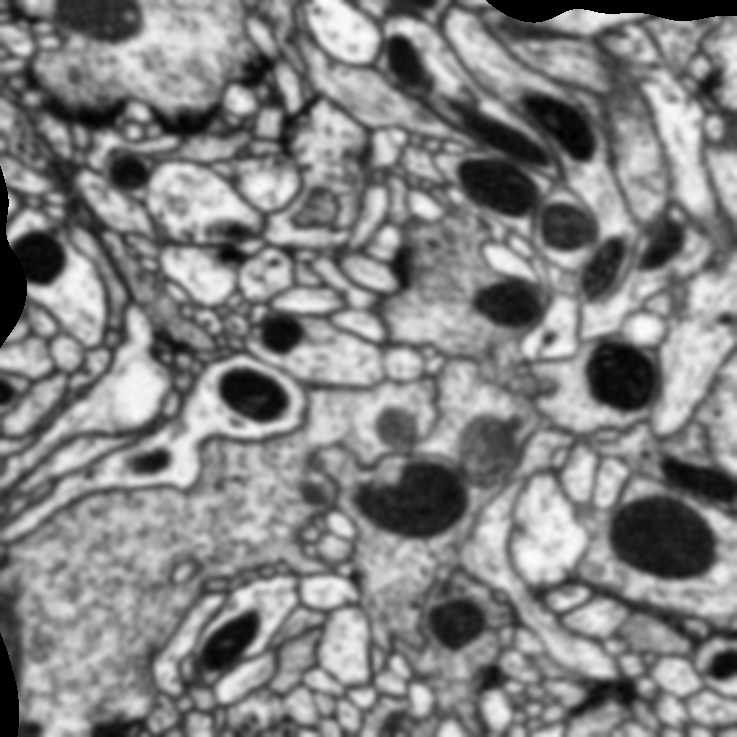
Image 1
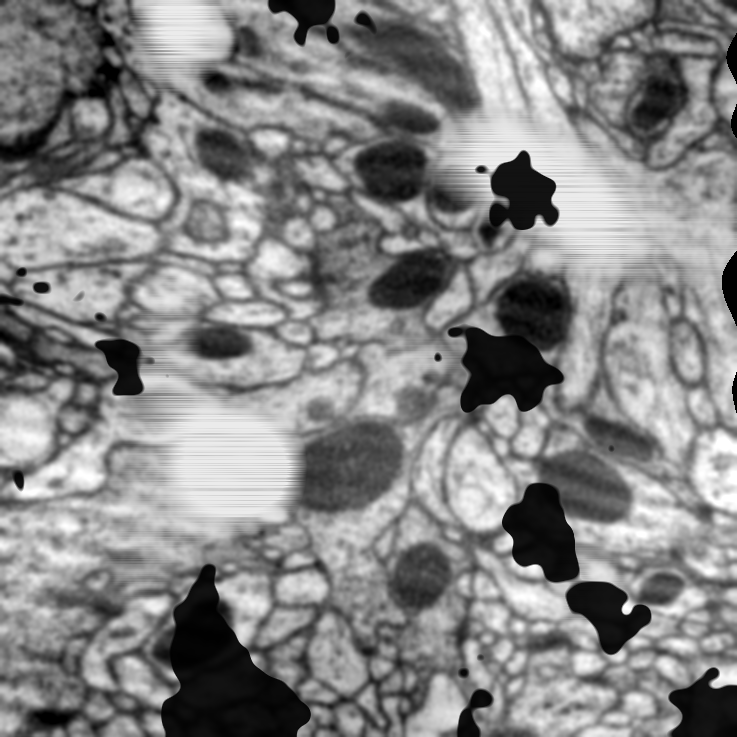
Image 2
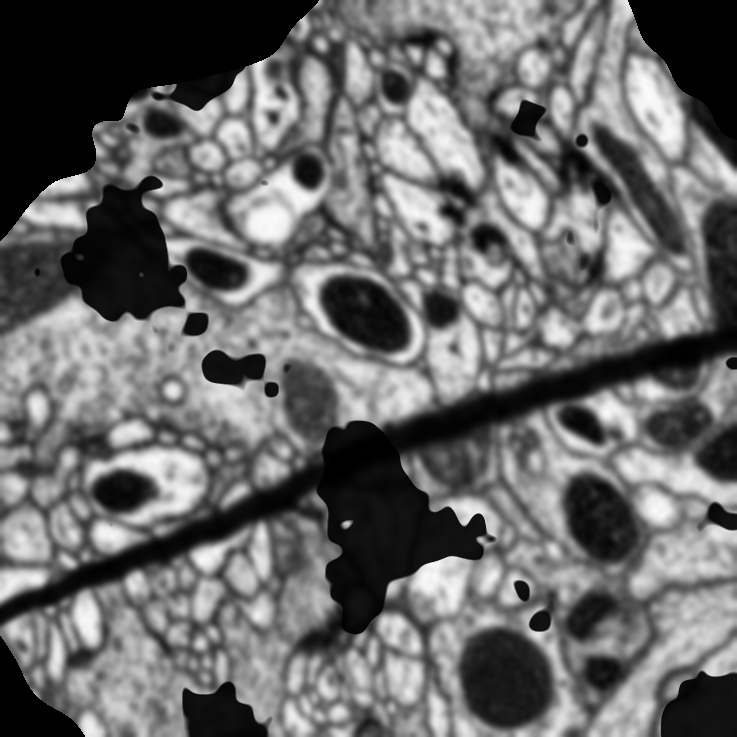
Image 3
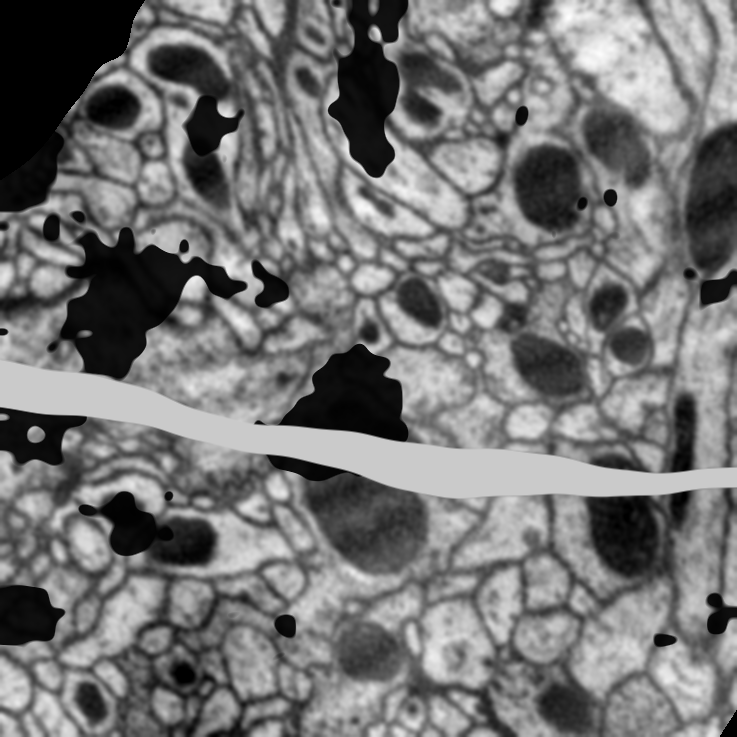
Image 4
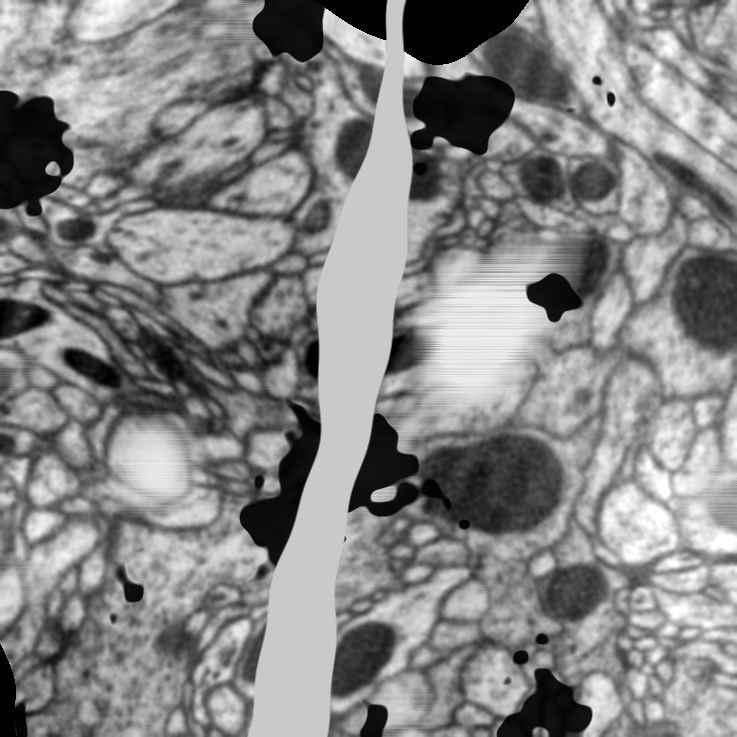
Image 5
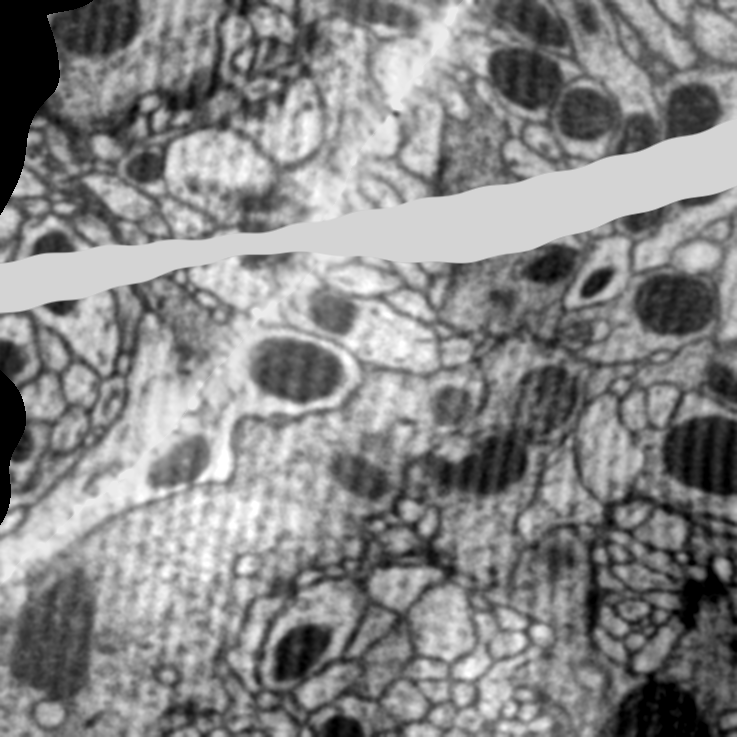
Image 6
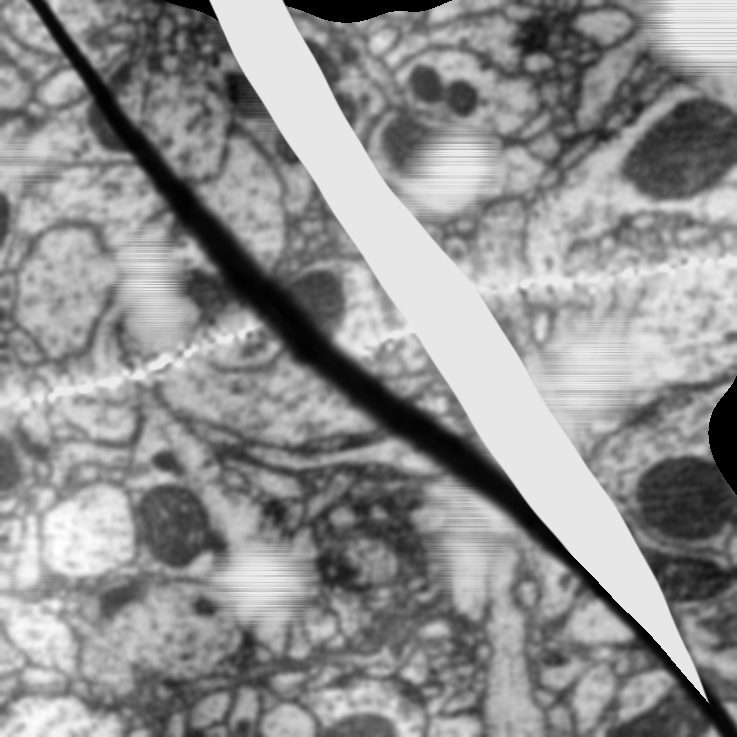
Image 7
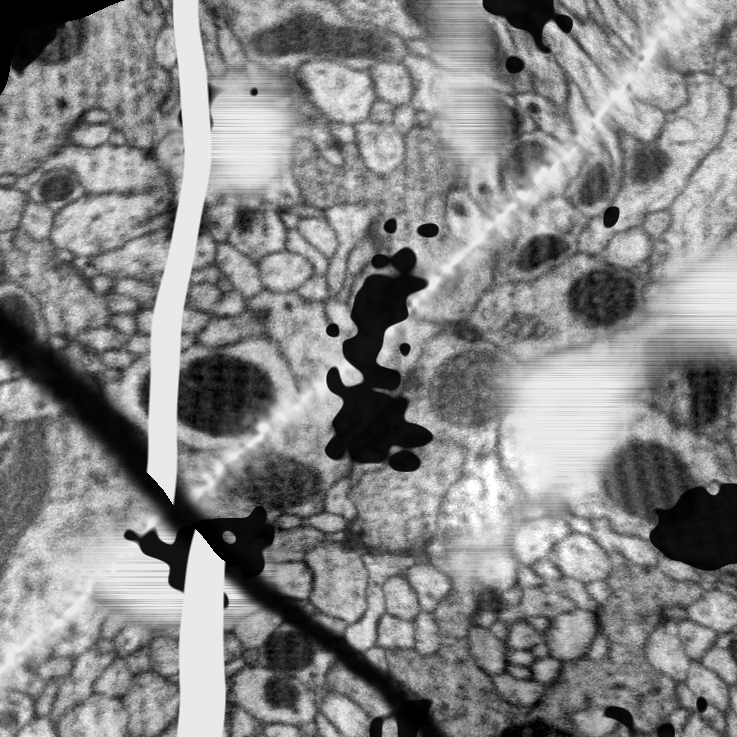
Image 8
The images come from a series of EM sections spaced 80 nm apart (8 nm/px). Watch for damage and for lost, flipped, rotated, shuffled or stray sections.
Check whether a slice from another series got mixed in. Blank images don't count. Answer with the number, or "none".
7

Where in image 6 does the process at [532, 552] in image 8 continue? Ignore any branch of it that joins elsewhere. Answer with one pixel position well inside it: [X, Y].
[627, 517]

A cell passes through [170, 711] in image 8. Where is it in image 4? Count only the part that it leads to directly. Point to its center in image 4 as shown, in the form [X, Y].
[60, 592]

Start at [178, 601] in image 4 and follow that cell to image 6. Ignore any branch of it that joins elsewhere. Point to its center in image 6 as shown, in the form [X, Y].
[335, 681]

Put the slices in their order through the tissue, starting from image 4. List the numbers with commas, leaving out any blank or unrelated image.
4, 5, 2, 1, 6, 3, 8

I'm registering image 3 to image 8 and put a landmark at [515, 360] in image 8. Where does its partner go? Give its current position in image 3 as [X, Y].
[495, 465]

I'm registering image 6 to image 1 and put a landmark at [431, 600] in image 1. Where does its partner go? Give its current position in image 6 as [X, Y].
[524, 551]

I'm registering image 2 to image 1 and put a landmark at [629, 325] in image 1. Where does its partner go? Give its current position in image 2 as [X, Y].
[530, 262]

